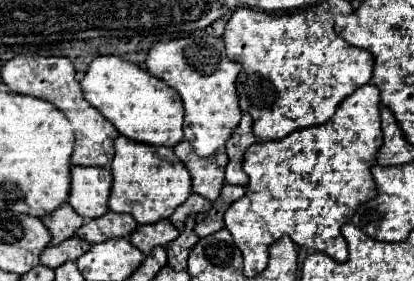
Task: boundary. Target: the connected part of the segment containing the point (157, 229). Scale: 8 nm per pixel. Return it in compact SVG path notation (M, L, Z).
M166 219L166 221L158 221L158 223L150 223L150 225L140 225L132 235L130 241L132 245L136 245L144 255L148 255L154 247L164 247L170 241L174 241L178 237L178 229Z

